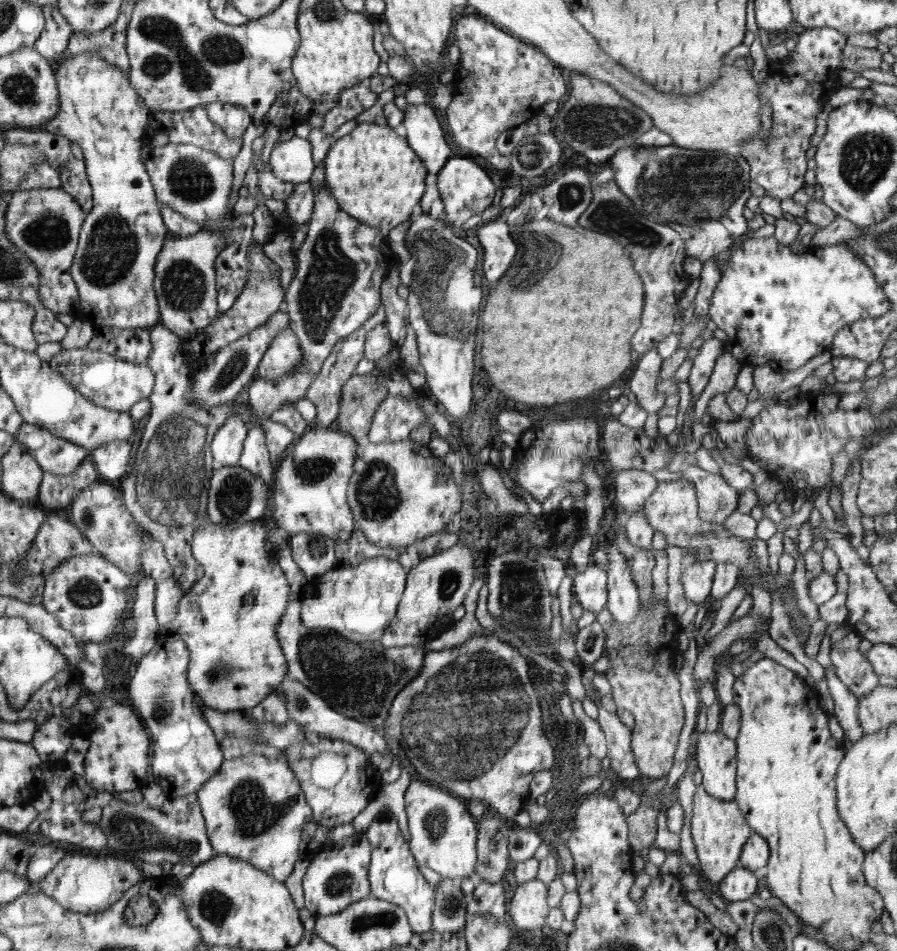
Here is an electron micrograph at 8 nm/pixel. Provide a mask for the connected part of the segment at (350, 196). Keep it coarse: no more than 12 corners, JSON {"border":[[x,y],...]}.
{"border":[[401,130],[331,144],[340,208],[389,232],[420,209],[427,168]]}

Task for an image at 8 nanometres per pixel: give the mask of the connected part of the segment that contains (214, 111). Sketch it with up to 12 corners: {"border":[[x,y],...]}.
{"border":[[226,102],[205,105],[210,120],[229,139],[242,139],[249,112]]}

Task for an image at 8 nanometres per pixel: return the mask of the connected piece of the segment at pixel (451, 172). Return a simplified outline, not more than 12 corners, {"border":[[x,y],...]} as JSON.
{"border":[[468,154],[436,177],[442,216],[464,222],[492,205],[497,189]]}

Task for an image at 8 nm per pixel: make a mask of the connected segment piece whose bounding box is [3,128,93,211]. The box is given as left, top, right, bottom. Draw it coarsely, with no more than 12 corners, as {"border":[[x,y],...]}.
{"border":[[8,129],[6,142],[42,149],[61,188],[85,211],[93,205],[85,160],[71,140],[43,129]]}

